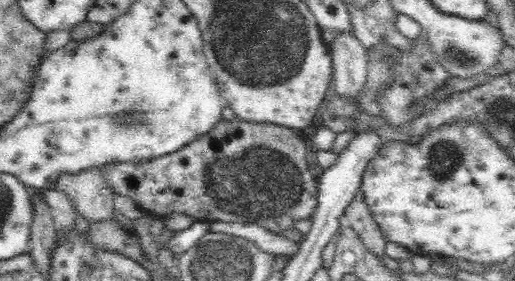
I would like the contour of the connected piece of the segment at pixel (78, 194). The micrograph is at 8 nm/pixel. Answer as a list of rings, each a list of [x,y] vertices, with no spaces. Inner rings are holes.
[[[101,167],[86,169],[80,173],[62,173],[53,184],[72,200],[74,209],[90,223],[94,220],[115,219],[114,191]]]

